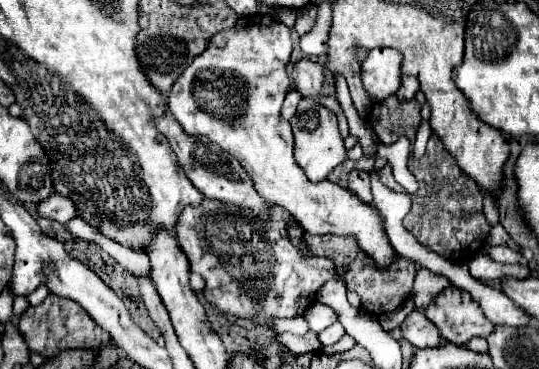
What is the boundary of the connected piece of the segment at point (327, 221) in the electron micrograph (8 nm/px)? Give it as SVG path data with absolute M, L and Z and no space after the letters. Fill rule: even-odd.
M249 16L239 18L237 26L215 34L209 40L209 46L203 54L199 54L189 68L177 78L169 92L169 110L183 126L187 134L205 136L211 142L219 144L233 158L241 162L247 174L253 178L257 192L271 204L283 206L295 218L295 222L307 230L307 234L335 234L335 236L353 236L365 254L375 260L379 270L387 270L395 260L397 252L393 250L389 236L385 234L385 222L381 222L381 214L377 214L375 206L361 202L349 188L343 188L331 180L323 180L311 184L303 170L293 160L293 134L291 124L281 116L281 104L291 90L287 64L293 50L291 30L277 22L271 16Z

